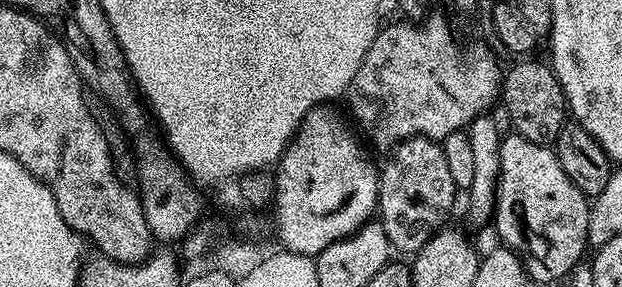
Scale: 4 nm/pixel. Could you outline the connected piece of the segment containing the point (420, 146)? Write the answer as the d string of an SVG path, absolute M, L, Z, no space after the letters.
M405 138L390 151L391 159L379 170L379 205L377 221L383 226L388 243L395 246L403 256L414 256L423 243L444 225L443 222L451 214L455 206L457 187L453 184L453 176L443 155L442 145L434 138Z

